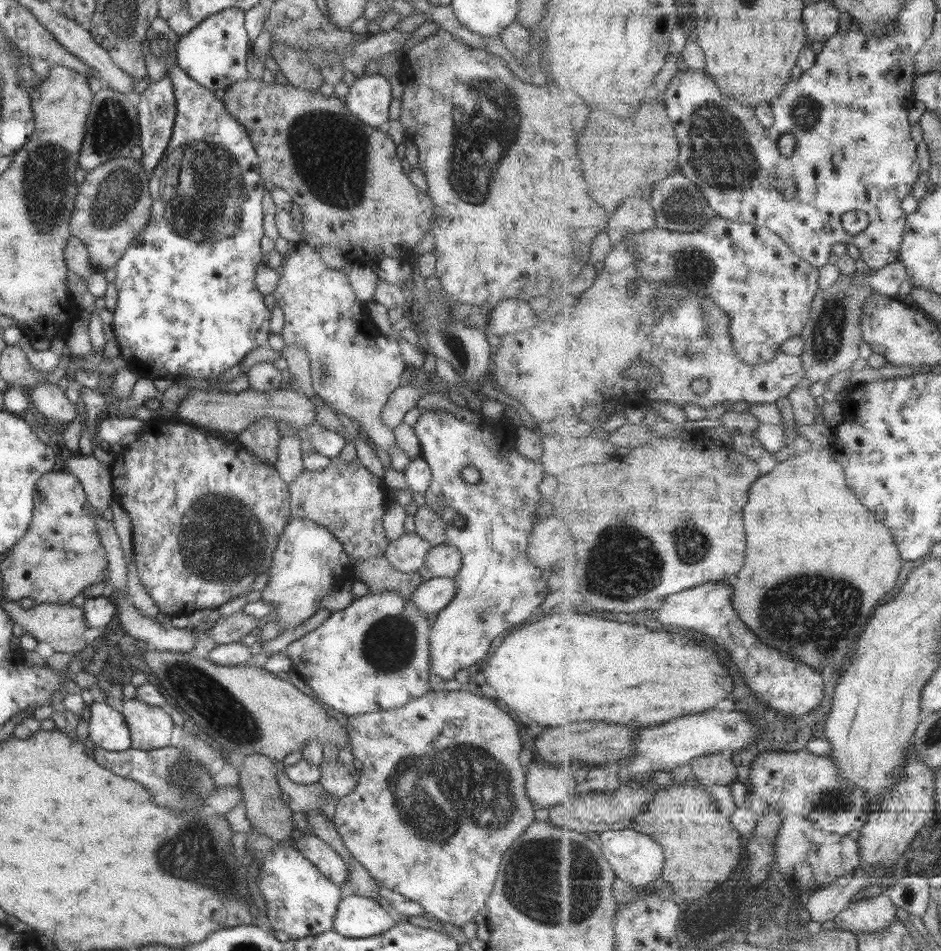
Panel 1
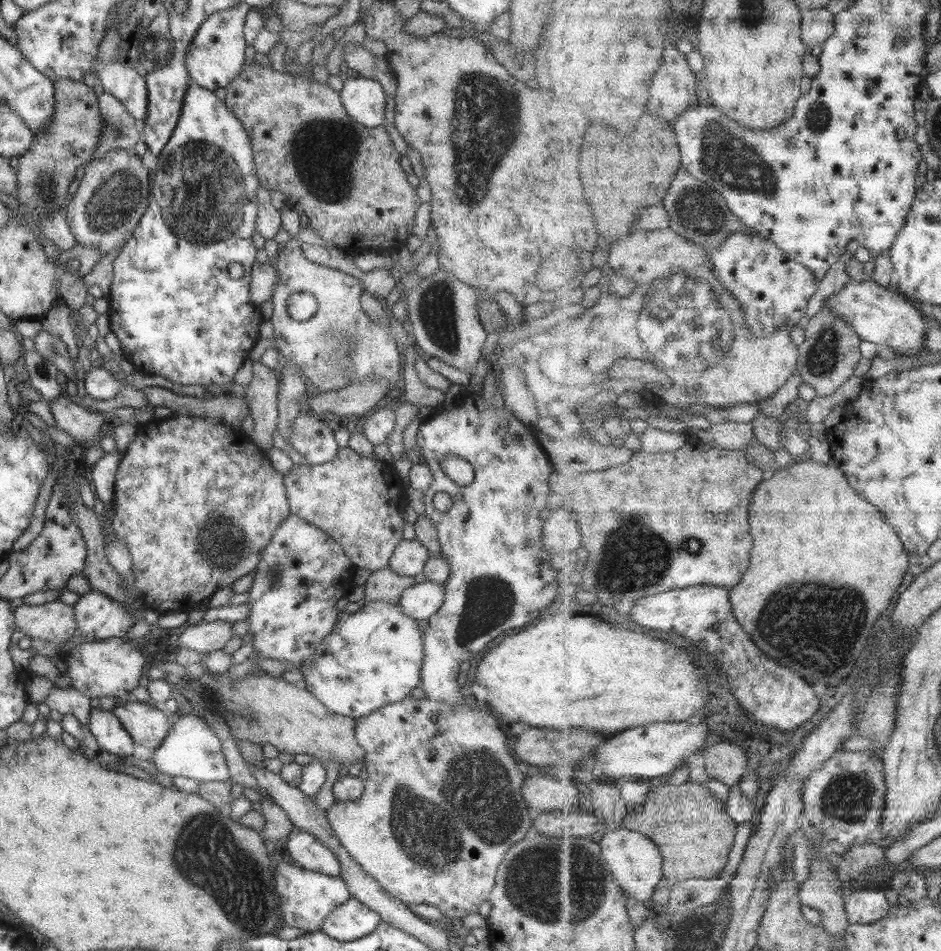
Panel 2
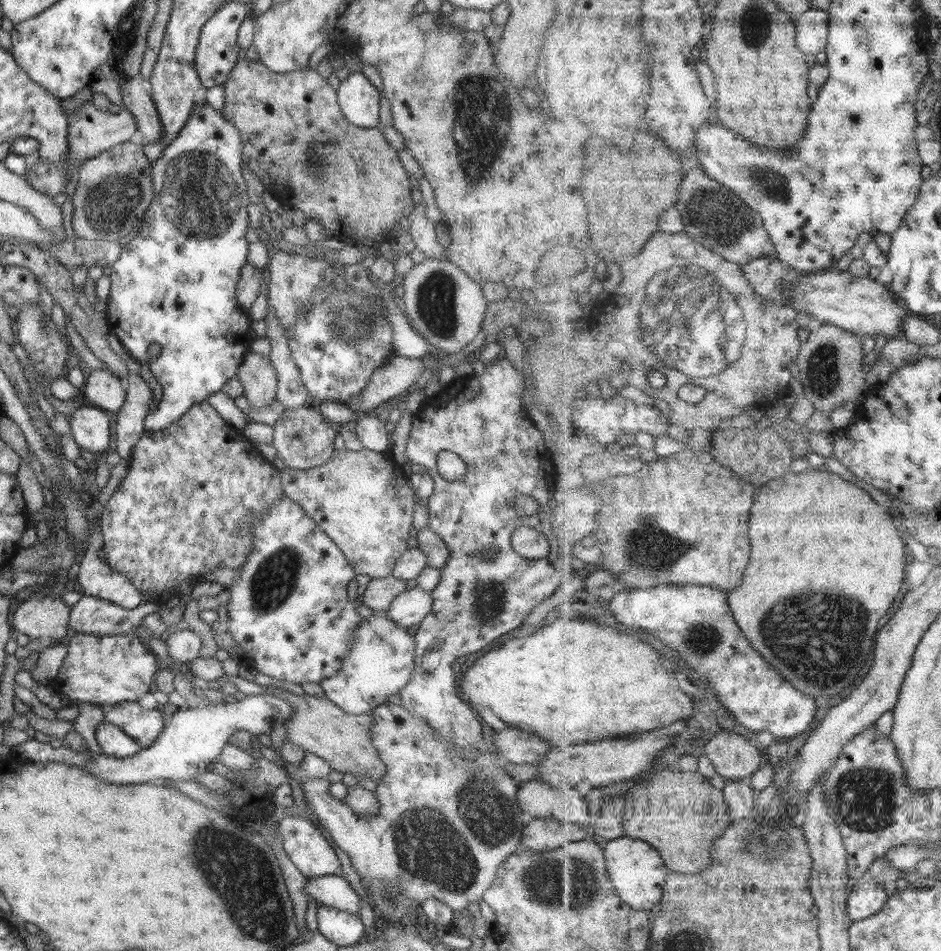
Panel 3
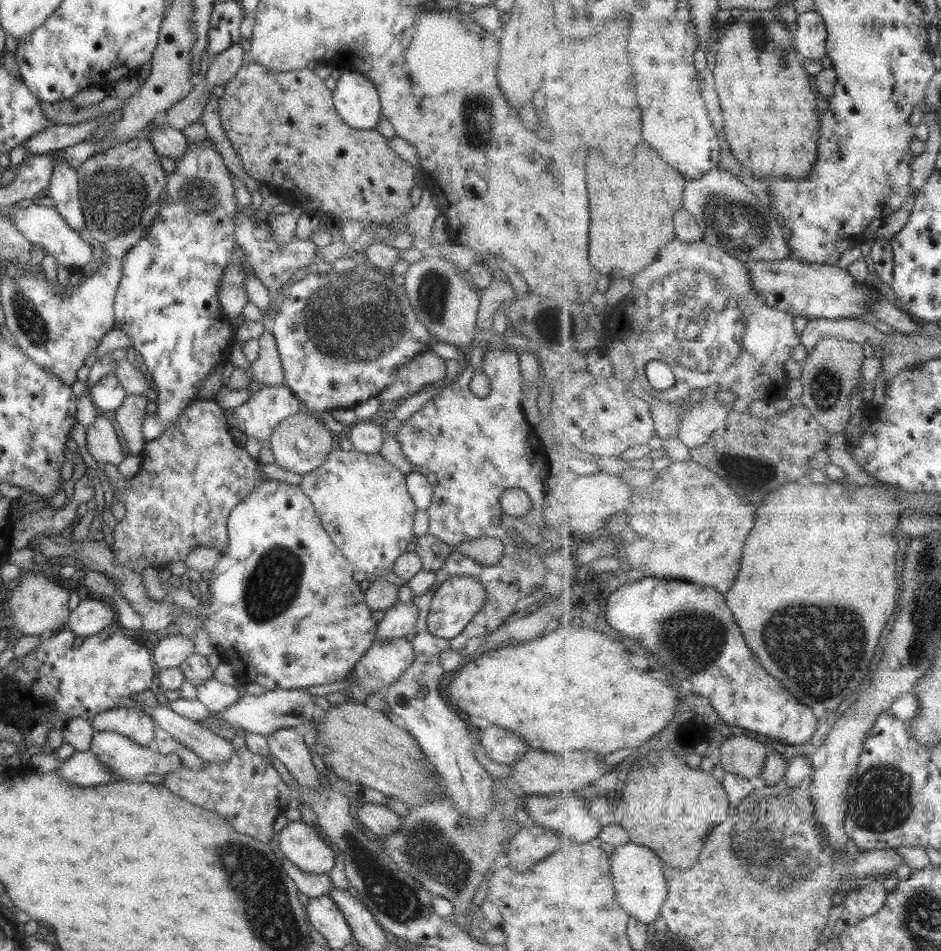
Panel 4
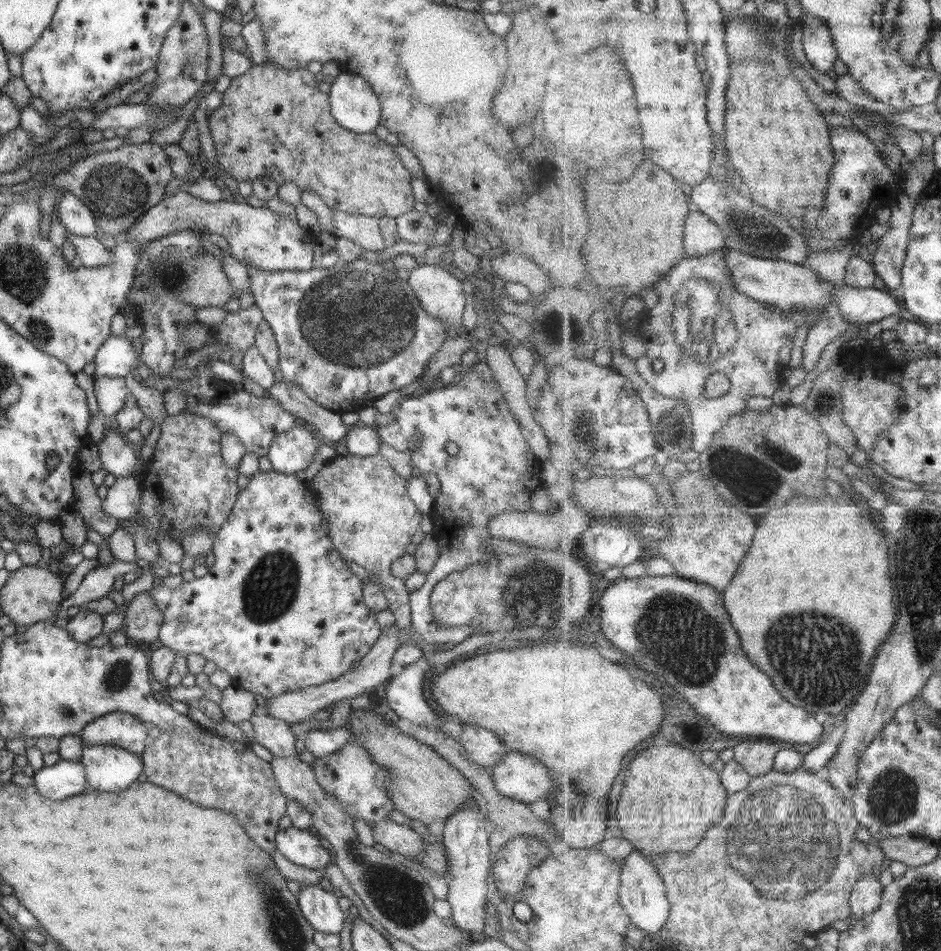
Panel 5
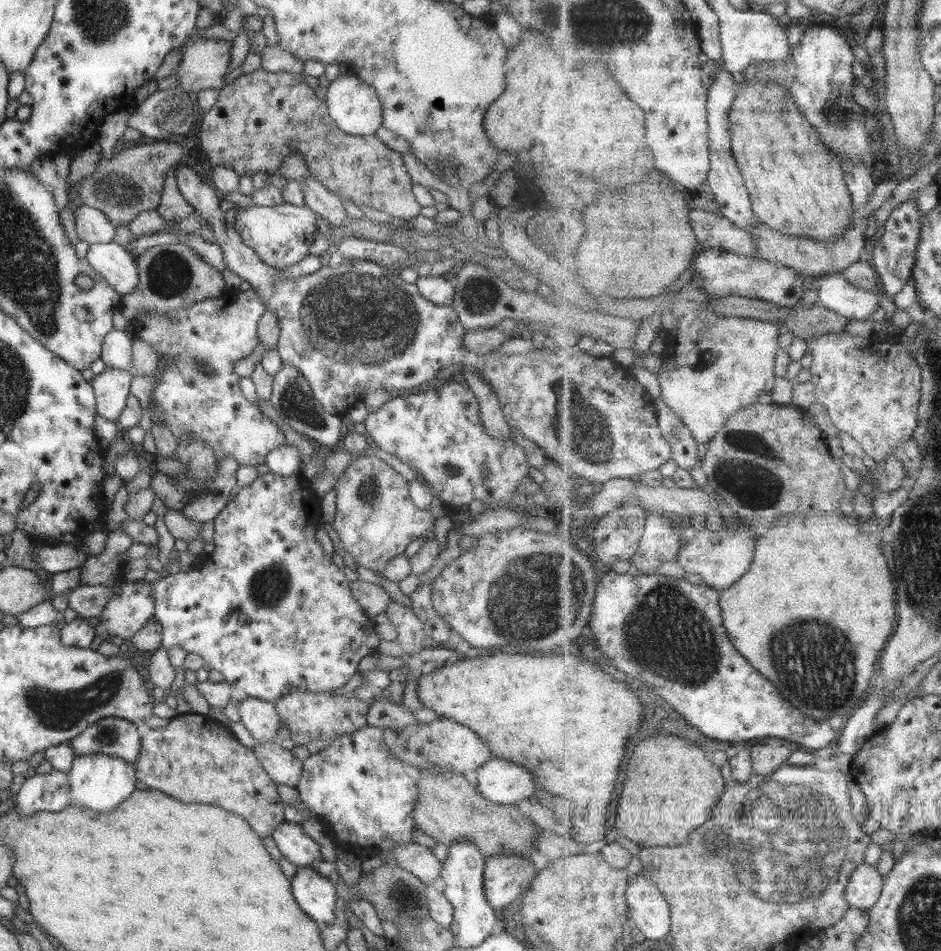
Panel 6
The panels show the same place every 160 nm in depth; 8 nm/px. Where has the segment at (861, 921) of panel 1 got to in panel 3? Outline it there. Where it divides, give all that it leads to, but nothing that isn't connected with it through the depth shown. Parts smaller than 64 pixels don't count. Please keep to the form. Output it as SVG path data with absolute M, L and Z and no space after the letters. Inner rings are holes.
M855 886L848 901L850 917L853 922L871 918L886 906L887 899L888 896L883 886L882 888L871 888L871 890L863 890Z

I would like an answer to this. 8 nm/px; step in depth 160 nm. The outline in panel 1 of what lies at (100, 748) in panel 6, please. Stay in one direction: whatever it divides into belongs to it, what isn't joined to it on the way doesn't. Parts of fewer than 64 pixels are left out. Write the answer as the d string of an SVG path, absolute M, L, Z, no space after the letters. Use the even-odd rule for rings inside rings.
M137 699L116 704L130 732L130 747L143 751L169 745L173 721L166 708L154 707Z

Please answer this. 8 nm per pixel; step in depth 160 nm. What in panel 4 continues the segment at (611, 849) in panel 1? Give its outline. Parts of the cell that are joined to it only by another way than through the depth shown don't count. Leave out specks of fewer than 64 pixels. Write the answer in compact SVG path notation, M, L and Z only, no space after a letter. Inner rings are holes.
M631 841L623 846L614 847L610 861L618 901L631 916L652 926L653 922L659 918L670 891L662 867L664 862L649 847Z

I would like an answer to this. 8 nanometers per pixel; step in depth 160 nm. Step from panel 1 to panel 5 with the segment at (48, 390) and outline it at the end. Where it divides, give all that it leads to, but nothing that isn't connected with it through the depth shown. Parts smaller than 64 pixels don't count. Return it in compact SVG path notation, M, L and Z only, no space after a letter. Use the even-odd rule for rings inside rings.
M112 429L103 435L96 443L100 466L113 478L135 476L140 477L143 472L135 472L136 464L141 462L133 450L123 442L116 429Z

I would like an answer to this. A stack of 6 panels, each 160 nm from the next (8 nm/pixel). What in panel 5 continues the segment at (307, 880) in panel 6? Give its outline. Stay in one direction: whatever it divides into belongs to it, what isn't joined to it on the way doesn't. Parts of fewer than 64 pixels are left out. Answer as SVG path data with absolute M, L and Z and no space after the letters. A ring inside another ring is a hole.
M317 884L306 886L300 889L296 899L300 915L314 931L339 934L345 912L339 909L338 898L332 891L325 891Z

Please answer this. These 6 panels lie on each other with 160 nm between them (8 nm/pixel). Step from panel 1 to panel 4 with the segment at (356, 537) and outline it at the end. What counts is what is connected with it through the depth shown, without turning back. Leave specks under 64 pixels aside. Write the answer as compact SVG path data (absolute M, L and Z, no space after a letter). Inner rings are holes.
M333 449L331 452L328 452L327 458L323 461L323 464L319 465L319 468L298 476L298 481L294 484L295 486L299 486L299 491L301 491L305 497L309 498L315 515L319 518L320 524L323 527L323 530L327 532L332 544L337 548L337 550L339 550L339 553L343 556L343 558L356 566L357 571L364 572L366 574L373 574L377 577L377 579L380 579L381 576L385 576L385 574L392 572L394 562L397 558L399 558L399 556L401 556L401 554L406 552L405 549L407 548L407 544L411 543L411 538L414 536L412 523L413 516L417 508L414 506L410 495L407 493L405 475L401 474L401 472L399 472L399 470L397 470L397 468L395 468L392 464L389 464L379 453L365 454L364 452L359 452L355 449L350 451Z

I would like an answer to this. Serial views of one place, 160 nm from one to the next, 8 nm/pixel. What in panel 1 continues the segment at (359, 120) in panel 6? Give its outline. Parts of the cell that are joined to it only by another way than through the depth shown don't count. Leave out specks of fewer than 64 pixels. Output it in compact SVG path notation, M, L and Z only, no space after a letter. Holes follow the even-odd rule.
M378 74L355 78L343 103L348 111L363 124L376 128L387 122L387 110L392 99L390 84Z

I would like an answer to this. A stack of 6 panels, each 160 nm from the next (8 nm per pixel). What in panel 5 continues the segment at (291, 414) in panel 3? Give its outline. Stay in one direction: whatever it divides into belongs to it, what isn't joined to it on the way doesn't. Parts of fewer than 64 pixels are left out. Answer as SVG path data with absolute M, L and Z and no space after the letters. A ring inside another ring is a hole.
M301 423L293 425L285 432L280 432L271 440L266 457L272 464L272 470L285 475L295 475L299 471L305 470L312 463L314 454L318 446L324 443L310 428Z

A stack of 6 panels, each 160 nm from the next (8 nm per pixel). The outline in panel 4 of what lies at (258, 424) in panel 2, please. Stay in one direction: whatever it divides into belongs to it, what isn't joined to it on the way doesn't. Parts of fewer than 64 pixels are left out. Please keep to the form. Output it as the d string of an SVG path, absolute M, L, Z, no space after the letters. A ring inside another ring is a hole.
M268 327L258 337L257 358L250 362L252 380L263 387L283 386L283 369L276 342Z

